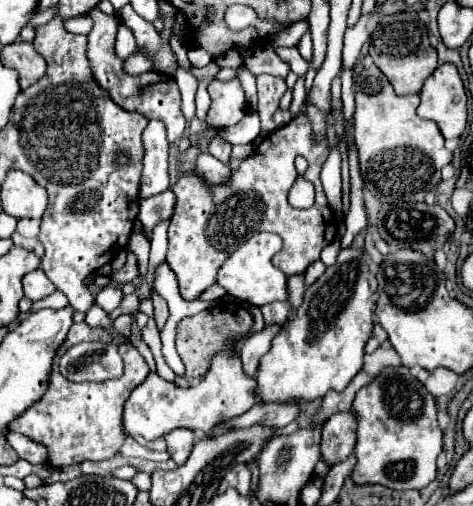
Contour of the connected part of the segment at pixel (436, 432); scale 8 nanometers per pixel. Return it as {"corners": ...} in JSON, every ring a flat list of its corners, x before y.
{"corners":[[404,365,384,369,372,383,362,387,354,399,354,415,358,423,354,447,356,465,350,477,356,485,378,483,390,489,420,489,436,479,436,457,442,451,442,429,436,421,436,401]]}

